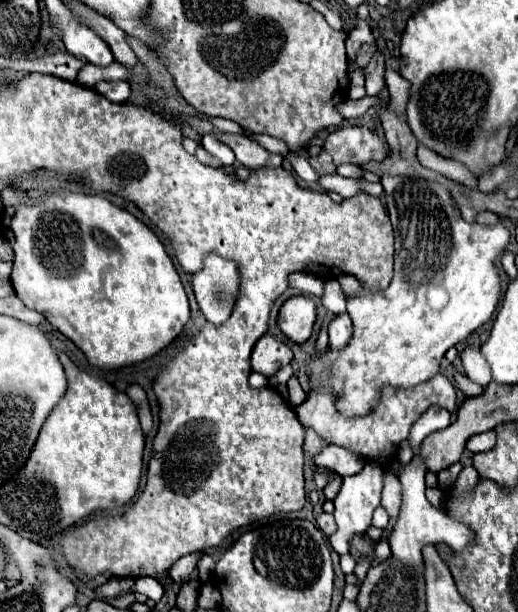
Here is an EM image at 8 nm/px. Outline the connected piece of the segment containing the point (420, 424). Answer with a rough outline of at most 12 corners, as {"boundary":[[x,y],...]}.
{"boundary":[[428,408],[410,430],[414,454],[428,434],[450,424],[450,412]]}

